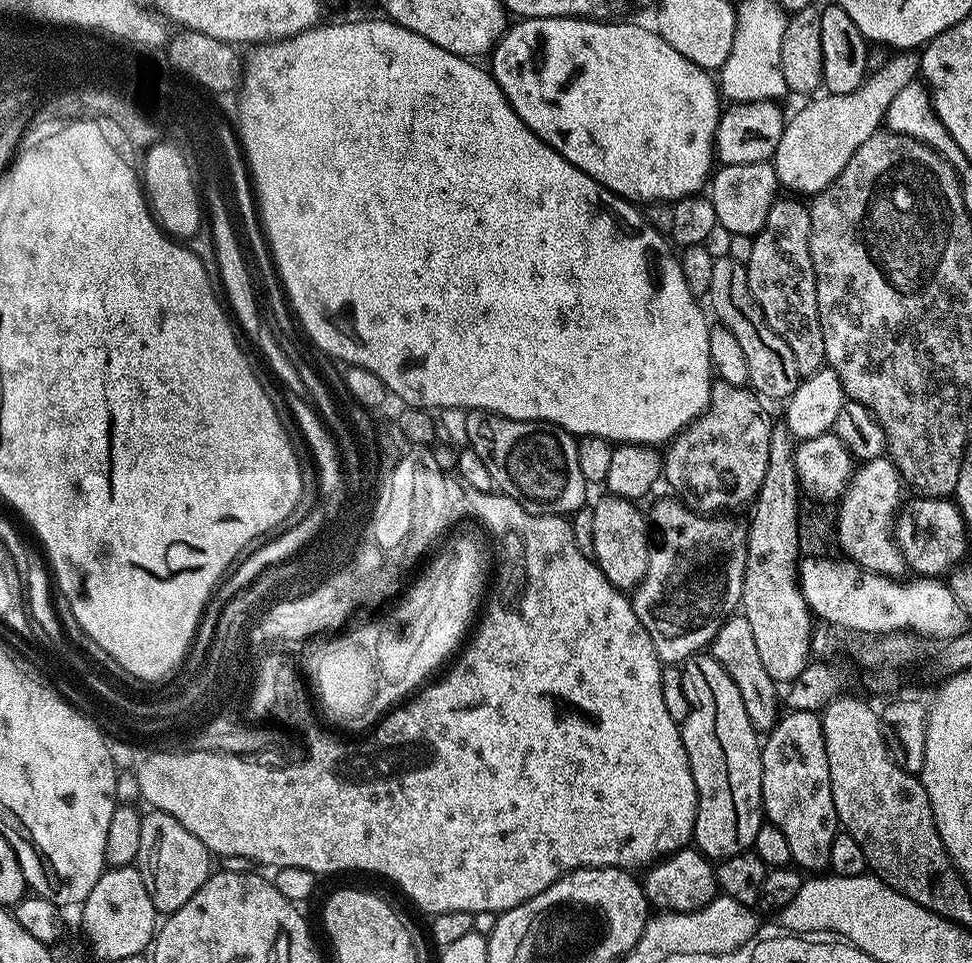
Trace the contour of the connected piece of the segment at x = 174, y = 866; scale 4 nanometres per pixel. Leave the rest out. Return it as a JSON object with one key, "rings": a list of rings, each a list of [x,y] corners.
{"rings":[[[155,810],[145,811],[140,817],[141,837],[138,838],[138,854],[135,867],[140,869],[140,877],[157,913],[171,914],[177,912],[208,881],[210,867],[208,848],[182,822],[170,814]]]}

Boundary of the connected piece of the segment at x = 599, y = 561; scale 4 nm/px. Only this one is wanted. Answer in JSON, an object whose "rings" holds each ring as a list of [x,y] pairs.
{"rings":[[[611,494],[594,504],[594,563],[617,590],[635,589],[646,574],[649,525],[645,513],[636,507],[633,501]]]}

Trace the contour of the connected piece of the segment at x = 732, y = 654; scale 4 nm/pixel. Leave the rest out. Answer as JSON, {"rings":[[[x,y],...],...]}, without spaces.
{"rings":[[[733,614],[720,628],[711,642],[712,657],[723,666],[726,674],[734,678],[734,686],[742,694],[742,706],[746,706],[746,718],[750,718],[752,729],[758,734],[768,734],[776,728],[781,719],[780,696],[776,693],[777,681],[766,674],[766,666],[762,658],[758,658],[758,646],[754,642],[754,630],[750,630],[750,622],[743,614]]]}

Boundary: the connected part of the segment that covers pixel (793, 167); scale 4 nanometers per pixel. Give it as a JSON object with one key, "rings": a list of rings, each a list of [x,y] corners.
{"rings":[[[903,49],[886,58],[881,67],[869,73],[858,90],[850,94],[824,94],[811,99],[785,123],[772,165],[777,183],[784,189],[815,195],[829,185],[845,168],[854,150],[866,142],[885,121],[895,95],[919,77],[920,52]]]}

